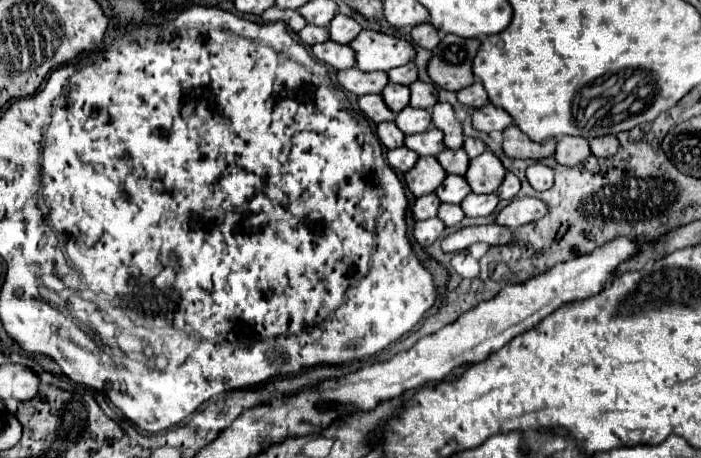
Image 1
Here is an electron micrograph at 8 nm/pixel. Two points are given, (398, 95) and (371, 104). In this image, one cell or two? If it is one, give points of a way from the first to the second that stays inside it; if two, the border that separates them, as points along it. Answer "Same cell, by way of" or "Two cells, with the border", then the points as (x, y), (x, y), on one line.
Two cells, with the border (379, 92), (380, 95), (383, 97), (383, 102), (385, 102), (387, 108), (390, 108), (391, 112), (394, 112), (396, 115)

